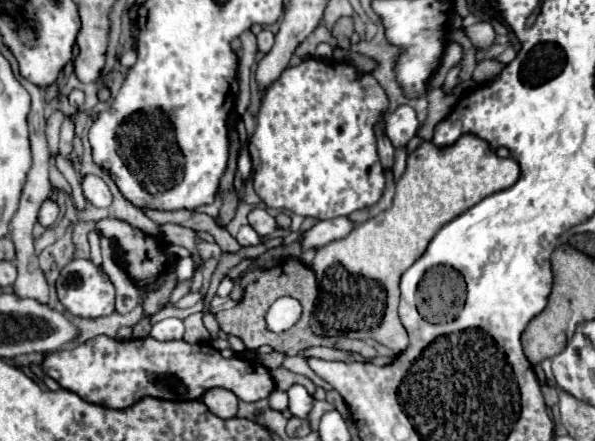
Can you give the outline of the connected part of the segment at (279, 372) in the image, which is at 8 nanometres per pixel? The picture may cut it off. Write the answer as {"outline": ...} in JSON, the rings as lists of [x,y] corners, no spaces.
{"outline":[[[277,367],[277,369],[271,369],[271,377],[273,377],[273,381],[275,381],[275,385],[277,385],[277,389],[281,389],[281,391],[287,391],[291,385],[295,385],[295,383],[299,383],[299,385],[303,385],[311,395],[313,395],[313,391],[315,391],[315,385],[307,379],[307,377],[303,377],[303,375],[297,375],[297,373],[291,373],[291,371],[287,371],[285,367]]]}

